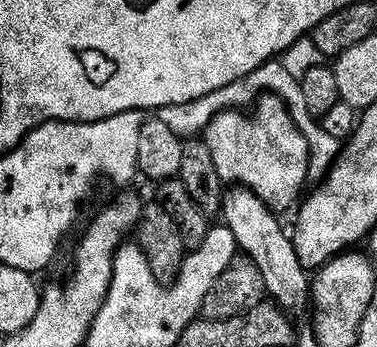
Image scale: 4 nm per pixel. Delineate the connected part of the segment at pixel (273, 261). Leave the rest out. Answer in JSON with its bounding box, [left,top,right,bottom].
[221,186,311,318]

